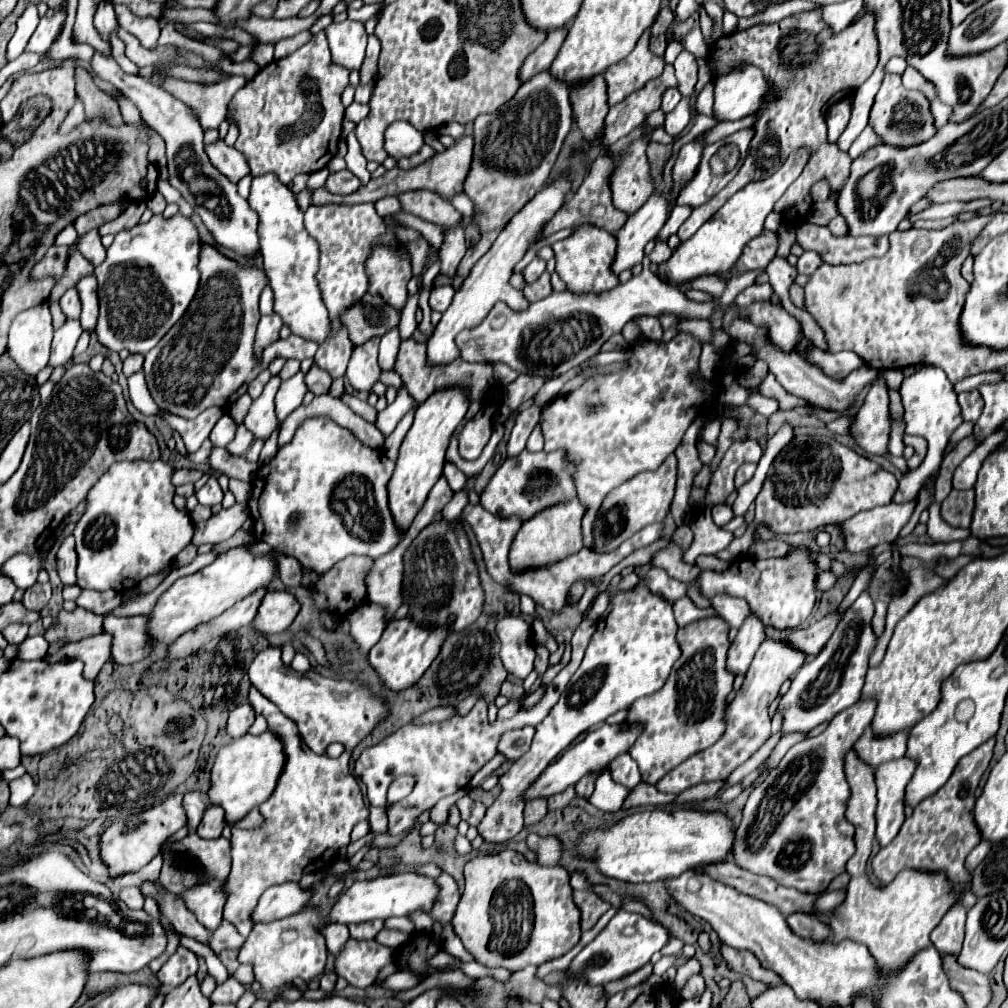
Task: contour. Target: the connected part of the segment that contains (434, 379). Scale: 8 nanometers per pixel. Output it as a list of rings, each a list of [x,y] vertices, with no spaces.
[[[409,338],[401,344],[399,356],[397,356],[397,372],[401,374],[403,384],[409,388],[411,396],[415,396],[415,400],[421,404],[427,396],[431,396],[439,388],[451,388],[451,386],[465,388],[471,400],[482,399],[491,388],[491,384],[495,382],[493,366],[489,366],[489,364],[473,364],[473,362],[465,362],[465,360],[455,360],[453,364],[447,364],[441,368],[429,368],[425,362],[425,350],[427,350],[425,344]]]

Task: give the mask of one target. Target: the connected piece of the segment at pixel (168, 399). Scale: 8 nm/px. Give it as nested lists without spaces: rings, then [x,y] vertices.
[[[201,244],[199,272],[201,282],[193,302],[163,340],[145,354],[143,364],[145,380],[155,404],[189,420],[209,406],[229,406],[237,398],[237,390],[265,370],[275,356],[305,360],[313,354],[311,340],[291,334],[287,340],[265,346],[261,358],[255,358],[255,328],[261,318],[259,296],[269,284],[263,270],[227,258],[211,244]]]

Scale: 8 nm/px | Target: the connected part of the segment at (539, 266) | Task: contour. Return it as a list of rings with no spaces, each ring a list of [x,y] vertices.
[[[535,258],[535,260],[523,270],[523,276],[525,276],[527,282],[535,282],[543,272],[545,272],[545,260]]]

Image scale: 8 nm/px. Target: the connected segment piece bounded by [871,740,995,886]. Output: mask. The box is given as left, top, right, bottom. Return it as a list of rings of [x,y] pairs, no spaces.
[[[989,740],[989,744],[983,744],[981,748],[977,748],[977,752],[965,756],[965,760],[961,760],[961,764],[957,764],[957,768],[953,770],[953,776],[947,780],[947,784],[933,796],[921,800],[913,808],[913,814],[905,820],[901,832],[893,838],[893,842],[873,856],[871,868],[883,886],[887,886],[903,868],[946,872],[948,879],[953,882],[971,882],[972,877],[963,862],[967,852],[981,842],[979,830],[971,816],[971,808],[975,804],[975,788],[993,756],[993,746],[995,740]]]

